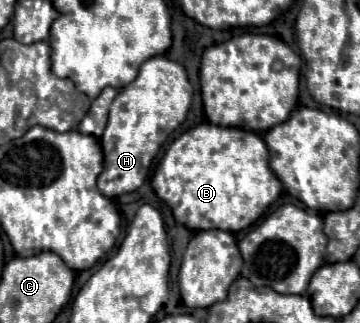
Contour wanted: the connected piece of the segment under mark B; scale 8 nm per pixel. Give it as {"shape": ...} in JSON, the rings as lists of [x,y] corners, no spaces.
{"shape":[[[203,122],[183,132],[169,144],[163,160],[156,167],[151,186],[157,192],[157,196],[171,208],[175,220],[181,222],[183,226],[191,230],[219,228],[227,232],[239,232],[259,222],[283,191],[279,178],[275,178],[269,166],[267,144],[263,142],[261,136],[257,136],[255,132],[239,128],[223,128],[209,122]]]}

